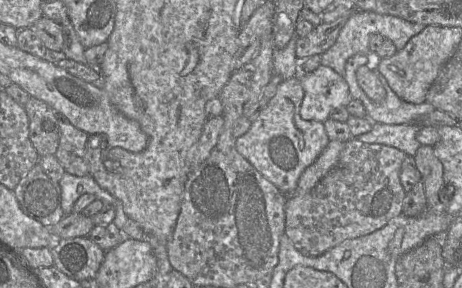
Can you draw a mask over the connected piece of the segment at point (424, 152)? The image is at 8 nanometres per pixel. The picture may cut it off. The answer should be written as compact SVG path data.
M421 145L415 156L413 164L421 174L424 184L428 207L439 202L439 193L444 187L443 165L434 153L434 147Z

